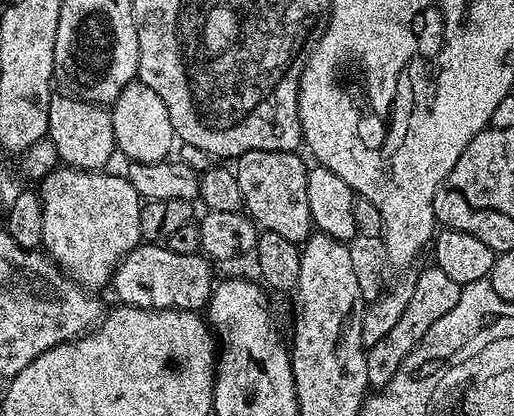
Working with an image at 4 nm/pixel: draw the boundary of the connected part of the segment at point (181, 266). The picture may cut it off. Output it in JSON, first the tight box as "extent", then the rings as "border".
{"extent":[111,244,213,311],"border":[[[141,244],[128,253],[116,266],[116,273],[112,276],[111,289],[116,289],[117,303],[143,310],[195,310],[203,311],[212,298],[213,263],[203,253],[183,254],[168,249],[164,244]]]}

